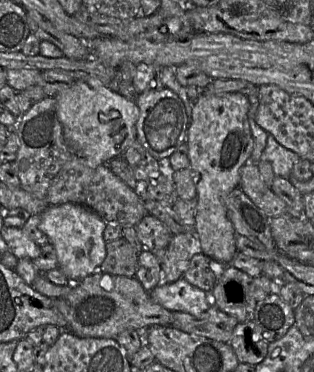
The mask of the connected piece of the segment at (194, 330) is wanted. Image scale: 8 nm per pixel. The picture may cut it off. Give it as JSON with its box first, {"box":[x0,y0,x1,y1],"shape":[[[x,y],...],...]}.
{"box":[170,306,238,343],"shape":[[[212,306],[199,316],[183,312],[172,312],[170,327],[192,336],[229,343],[238,323],[236,318]]]}

